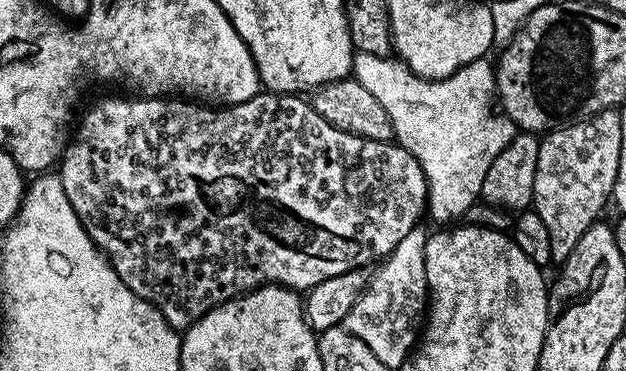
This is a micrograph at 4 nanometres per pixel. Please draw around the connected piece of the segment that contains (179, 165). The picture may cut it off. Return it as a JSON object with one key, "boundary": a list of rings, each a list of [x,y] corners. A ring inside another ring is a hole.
{"boundary":[[[260,92],[254,94],[249,100],[237,103],[236,106],[211,109],[208,109],[206,105],[200,104],[195,100],[176,100],[171,96],[135,97],[139,98],[103,98],[80,120],[79,127],[77,127],[76,130],[74,127],[73,137],[66,143],[61,155],[61,161],[57,166],[57,177],[61,180],[61,184],[65,188],[65,196],[69,196],[69,204],[73,204],[73,212],[77,212],[81,224],[85,228],[85,232],[95,241],[95,247],[102,250],[104,256],[111,261],[111,266],[117,272],[119,279],[121,279],[137,297],[145,299],[145,301],[152,306],[156,306],[161,312],[164,322],[170,324],[171,329],[176,332],[186,330],[187,327],[192,326],[198,318],[205,316],[205,312],[209,312],[213,307],[219,306],[222,302],[227,302],[230,298],[238,298],[245,295],[250,290],[256,290],[259,286],[278,284],[280,286],[287,286],[296,292],[307,292],[311,287],[321,284],[322,281],[330,280],[333,276],[340,276],[342,273],[349,272],[353,269],[370,267],[370,262],[373,261],[374,258],[383,260],[386,259],[388,254],[393,253],[397,248],[397,244],[401,244],[401,240],[405,240],[405,236],[409,236],[409,232],[413,232],[413,228],[420,225],[421,219],[419,219],[419,217],[422,216],[423,218],[425,211],[428,209],[428,191],[425,172],[422,170],[422,166],[418,160],[415,159],[409,151],[406,151],[405,148],[399,146],[394,141],[378,142],[377,140],[365,140],[361,136],[353,136],[349,132],[341,132],[341,128],[333,128],[333,124],[329,124],[329,120],[321,120],[321,116],[317,116],[317,112],[311,107],[310,101],[304,100],[302,97],[293,94]]]}

